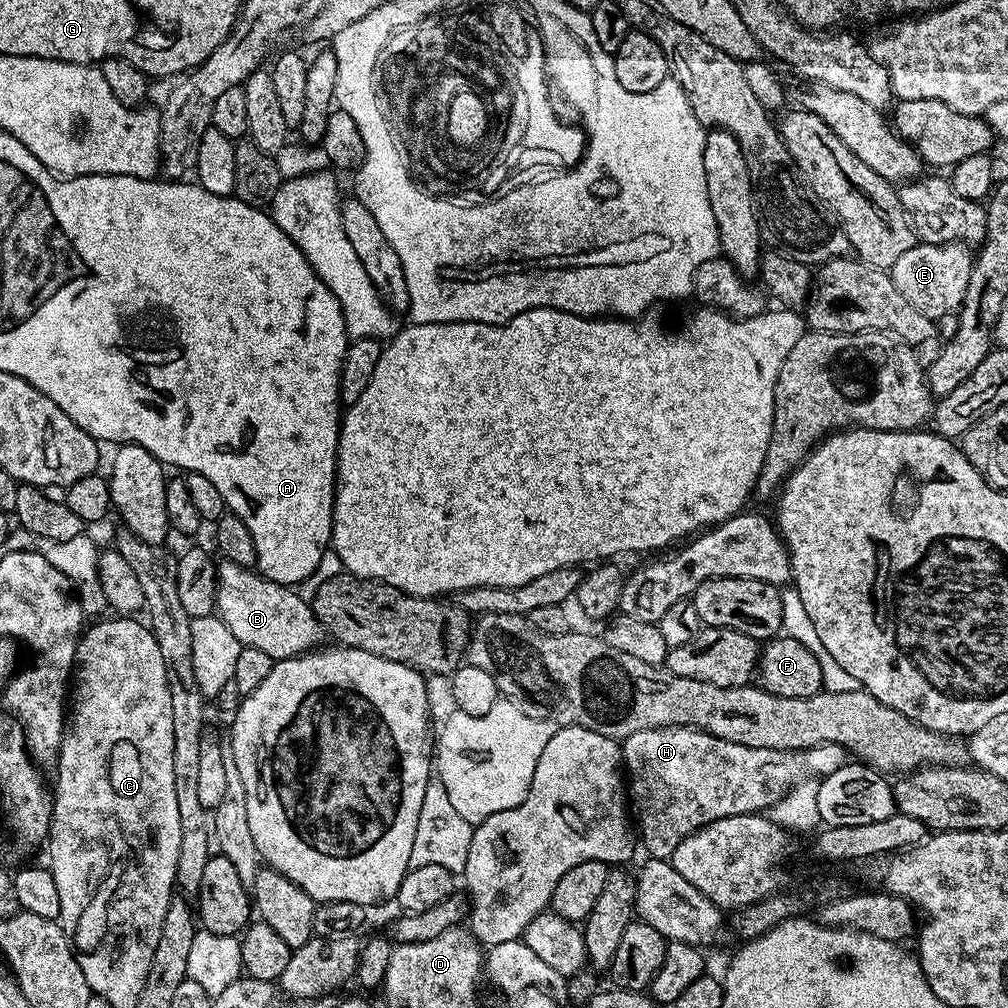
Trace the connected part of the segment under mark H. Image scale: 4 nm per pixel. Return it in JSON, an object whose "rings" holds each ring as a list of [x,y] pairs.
{"rings":[[[655,728],[638,730],[622,741],[622,768],[626,773],[626,792],[638,829],[638,840],[654,860],[672,857],[678,842],[699,828],[704,828],[720,818],[741,816],[747,812],[757,814],[770,810],[796,785],[809,778],[823,778],[843,768],[846,753],[837,744],[819,744],[813,748],[799,748],[796,752],[779,752],[747,748],[738,742],[726,742],[701,728]]]}

